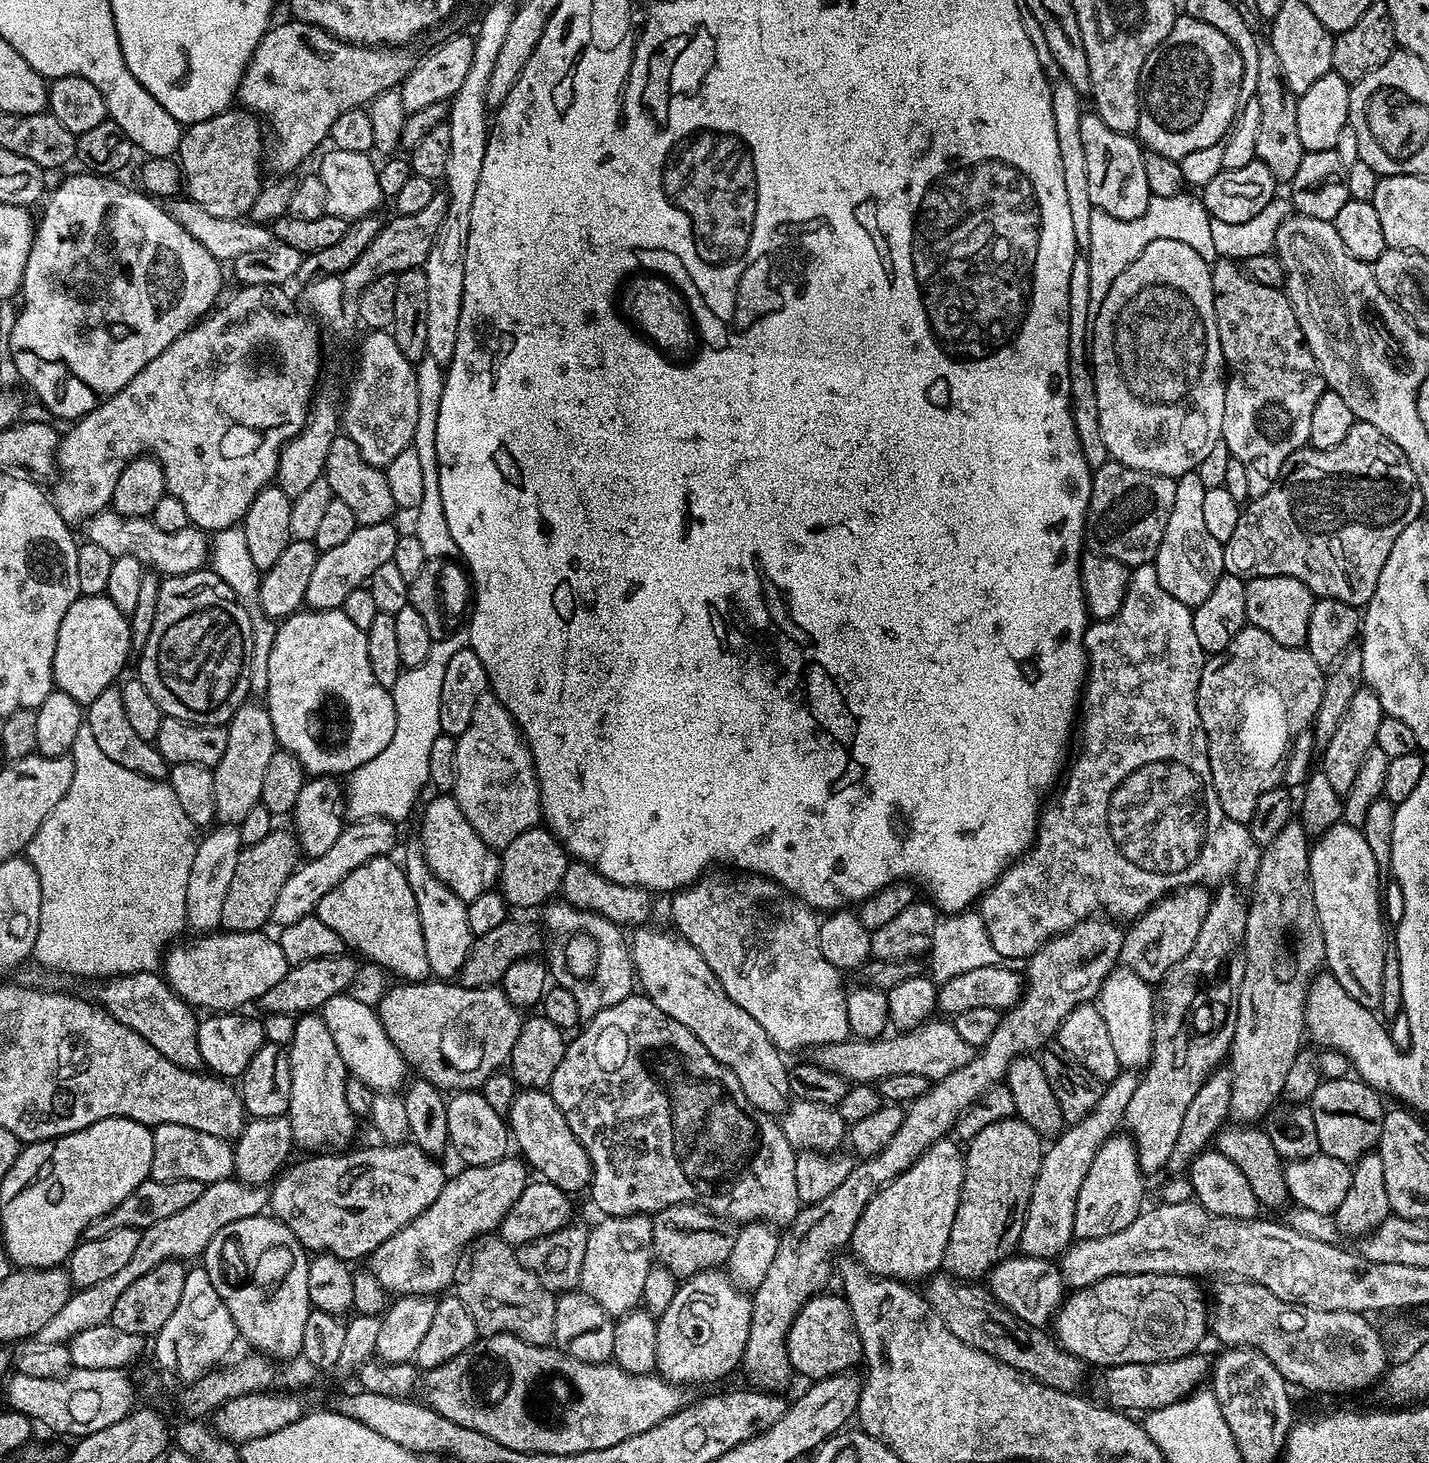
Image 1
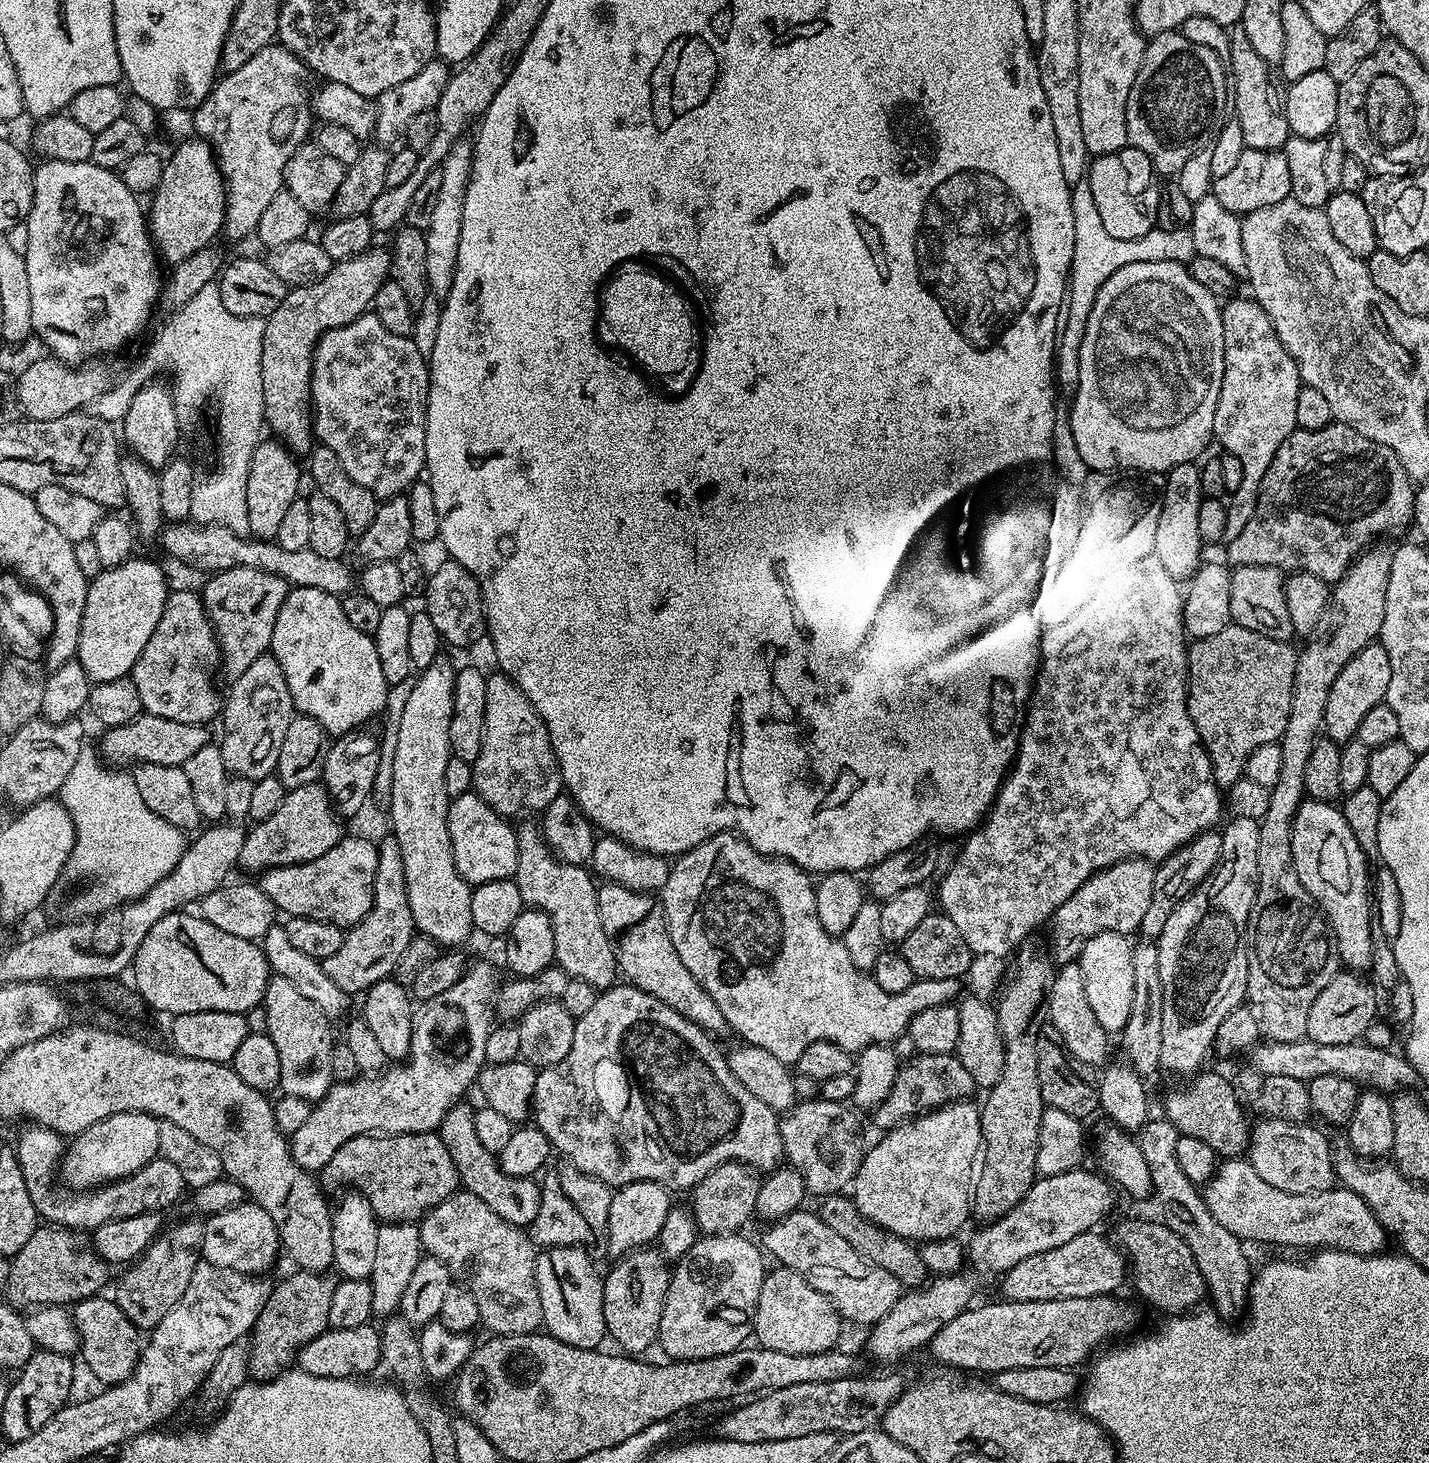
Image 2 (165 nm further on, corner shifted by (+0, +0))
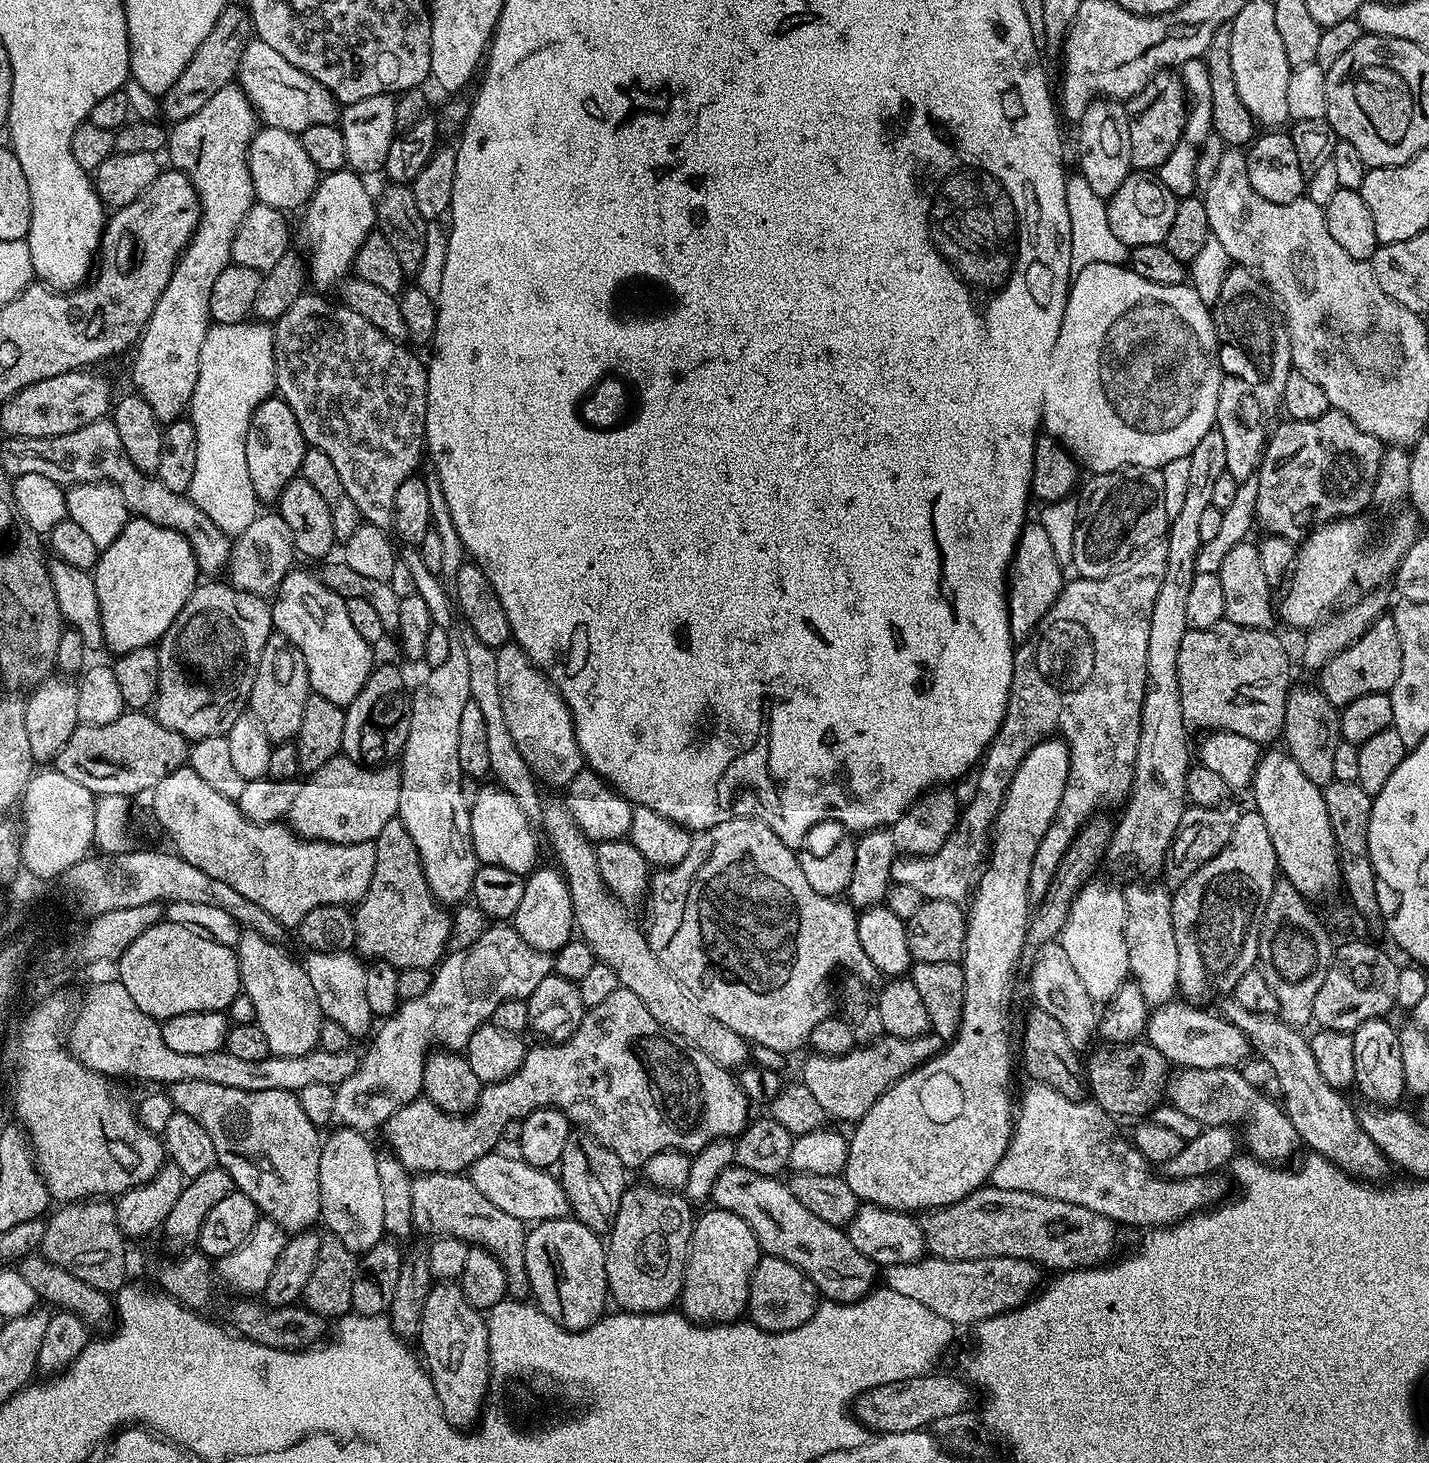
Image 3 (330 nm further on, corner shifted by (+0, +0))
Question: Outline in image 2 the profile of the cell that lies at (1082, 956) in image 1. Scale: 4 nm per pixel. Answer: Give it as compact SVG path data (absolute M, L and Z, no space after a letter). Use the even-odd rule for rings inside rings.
M1133 858L1119 860L1118 863L1096 872L1050 918L1052 928L1052 952L1050 956L1057 965L1073 963L1090 938L1103 932L1134 934L1140 932L1140 924L1150 910L1154 886L1158 879L1153 861Z

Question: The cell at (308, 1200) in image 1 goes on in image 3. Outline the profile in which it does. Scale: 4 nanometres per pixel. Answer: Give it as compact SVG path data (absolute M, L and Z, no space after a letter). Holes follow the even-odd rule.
M619 988L610 994L610 998L602 1001L602 1006L585 1011L578 1030L568 1040L540 1042L537 1048L529 1047L522 1058L522 1066L518 1066L510 1078L483 1085L476 1107L471 1112L444 1112L434 1106L434 1102L417 1098L399 1108L382 1125L382 1133L388 1139L390 1152L409 1173L460 1174L491 1153L497 1147L496 1143L501 1143L506 1122L525 1120L539 1108L559 1108L569 1122L575 1127L577 1124L585 1128L584 1132L589 1137L616 1154L626 1169L633 1170L639 1169L648 1159L662 1151L695 1154L710 1142L739 1136L750 1123L748 1107L748 1096L740 1089L729 1069L719 1068L691 1044L673 1038L661 1024L654 1022L654 1014L642 1006L635 994Z

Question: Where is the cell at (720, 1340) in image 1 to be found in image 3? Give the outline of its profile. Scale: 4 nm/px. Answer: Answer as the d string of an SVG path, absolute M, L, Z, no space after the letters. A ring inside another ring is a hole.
M715 1206L709 1209L709 1212L704 1212L701 1216L699 1213L692 1226L688 1265L684 1271L684 1285L680 1291L678 1304L684 1315L690 1320L695 1320L697 1324L731 1324L745 1315L748 1306L748 1283L754 1274L754 1266L758 1266L762 1253L754 1230L750 1230L750 1226L742 1222L738 1214L730 1214Z

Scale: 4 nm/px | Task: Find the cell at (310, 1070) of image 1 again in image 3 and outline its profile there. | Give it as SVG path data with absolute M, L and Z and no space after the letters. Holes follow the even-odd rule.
M251 930L240 933L240 941L234 945L240 971L243 995L254 1002L256 1023L266 1034L269 1053L273 1056L297 1056L317 1051L318 1026L321 1022L318 994L310 986L303 963L290 956L277 941L267 940Z

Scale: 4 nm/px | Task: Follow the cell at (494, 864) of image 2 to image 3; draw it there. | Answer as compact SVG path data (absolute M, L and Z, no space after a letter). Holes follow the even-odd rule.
M499 786L481 787L477 801L470 810L470 838L474 842L476 859L480 864L502 866L514 874L527 877L537 867L536 830L522 814L514 794Z

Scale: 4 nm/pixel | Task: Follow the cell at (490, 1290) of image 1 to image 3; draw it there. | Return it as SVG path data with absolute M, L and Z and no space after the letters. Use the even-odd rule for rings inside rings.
M425 1172L412 1181L414 1228L417 1233L429 1232L429 1237L453 1236L469 1246L479 1246L493 1252L504 1267L508 1279L507 1295L524 1298L529 1295L526 1258L524 1257L525 1221L506 1214L486 1198L464 1174Z

